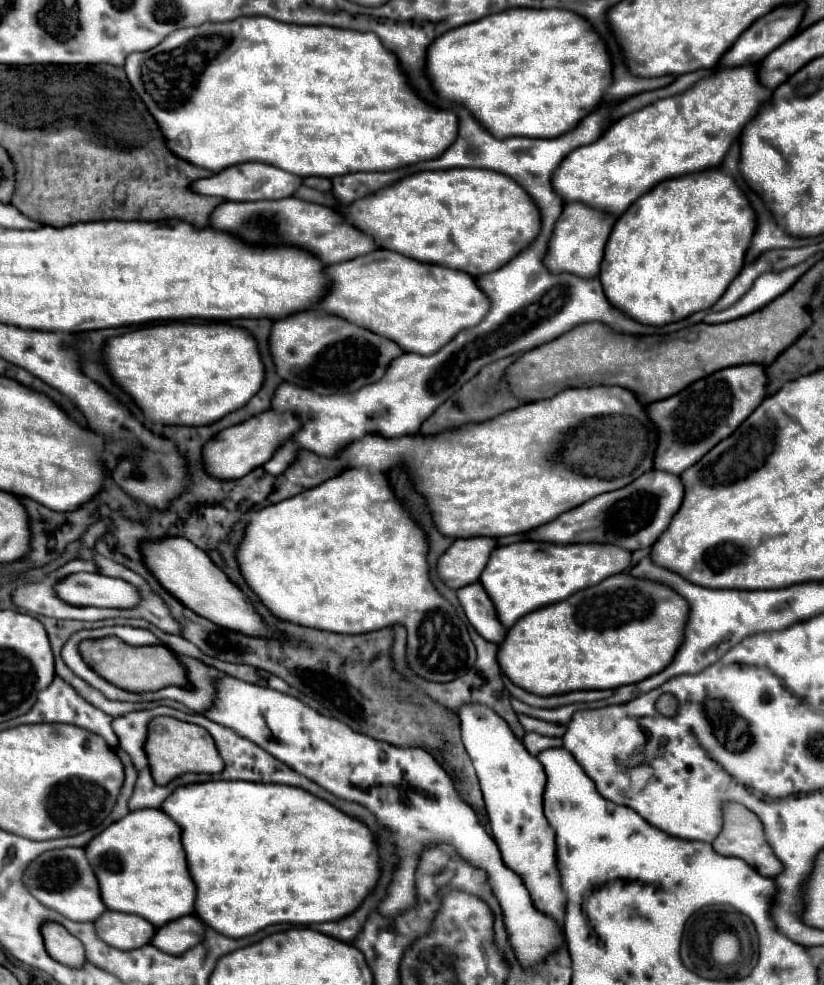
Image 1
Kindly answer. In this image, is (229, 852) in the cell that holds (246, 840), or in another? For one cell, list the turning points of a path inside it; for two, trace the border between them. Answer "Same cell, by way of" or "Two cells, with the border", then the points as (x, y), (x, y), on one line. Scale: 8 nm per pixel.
Same cell, by way of (235, 843)

